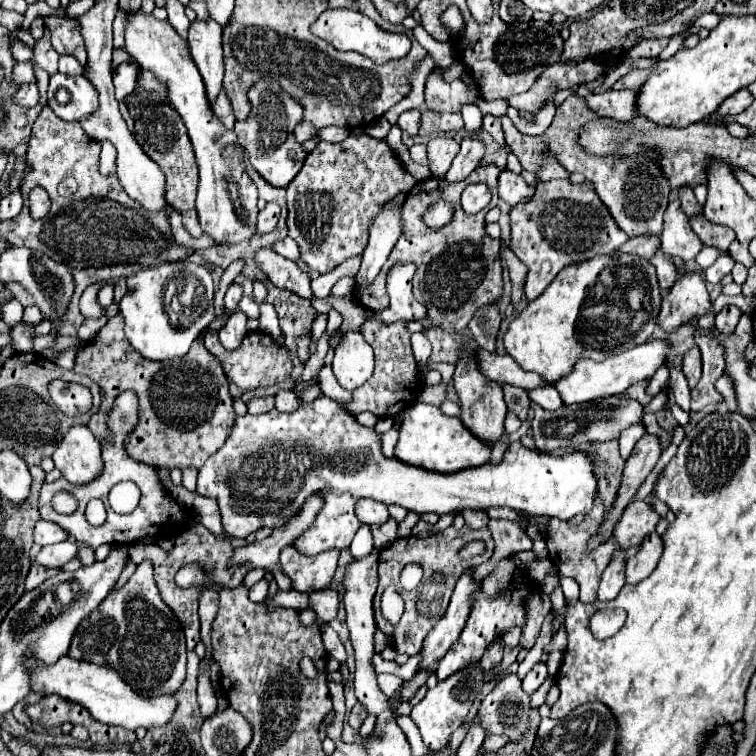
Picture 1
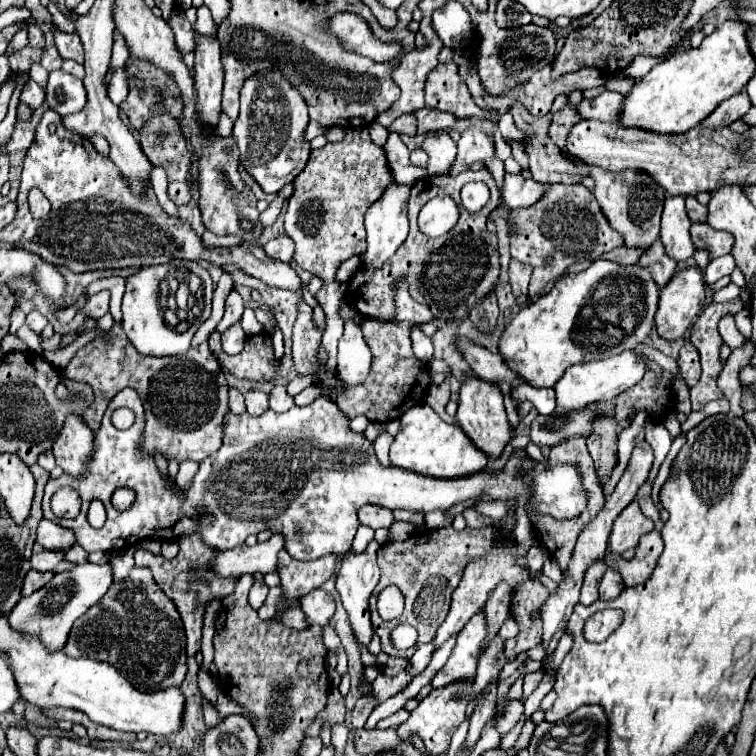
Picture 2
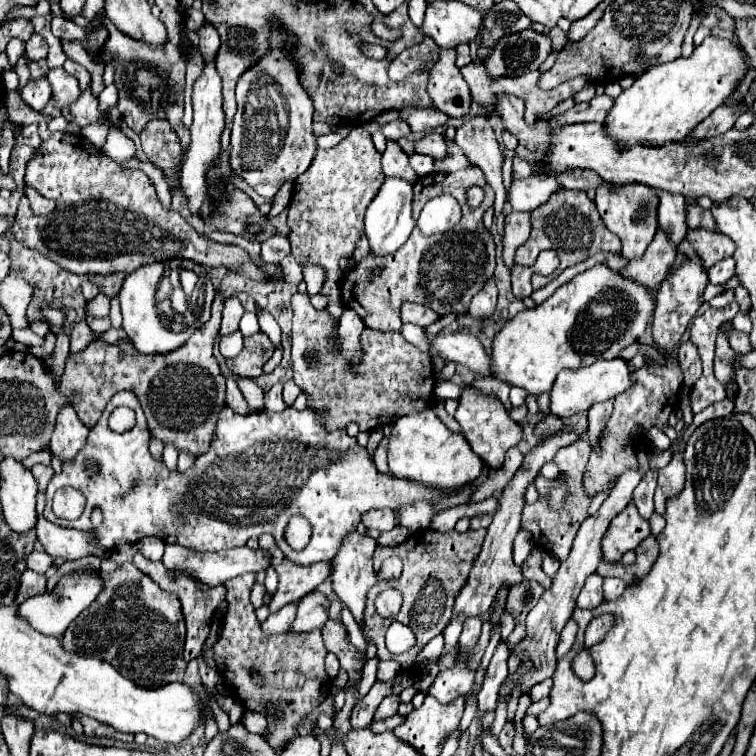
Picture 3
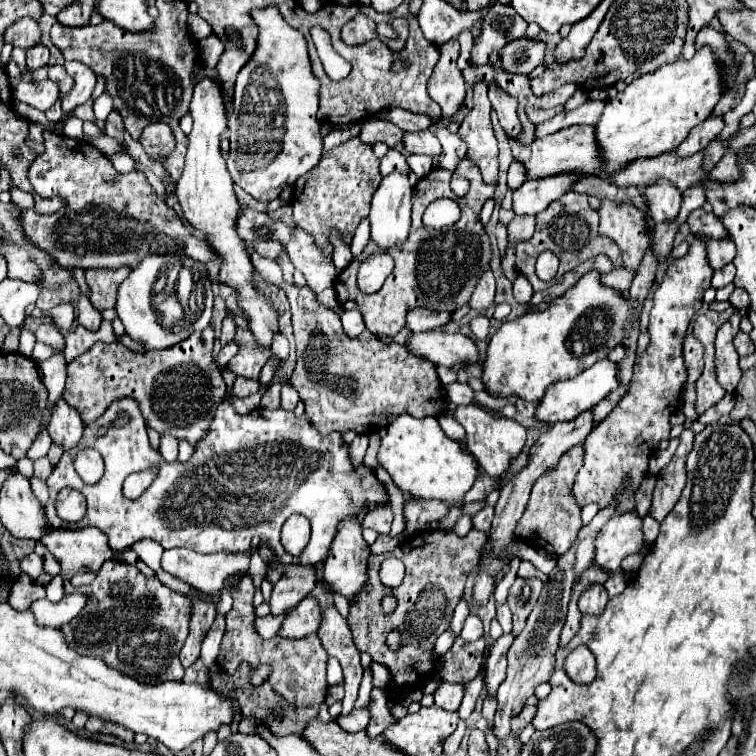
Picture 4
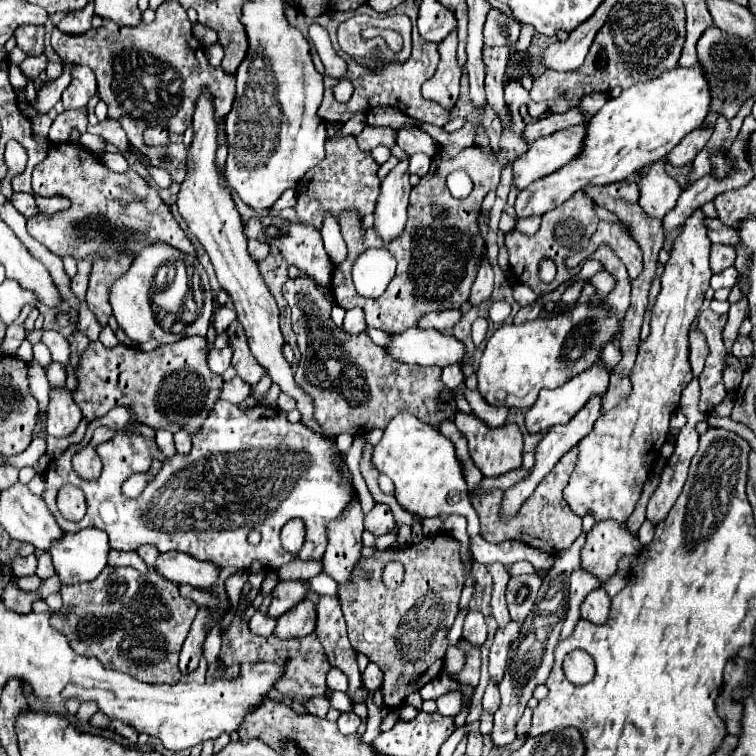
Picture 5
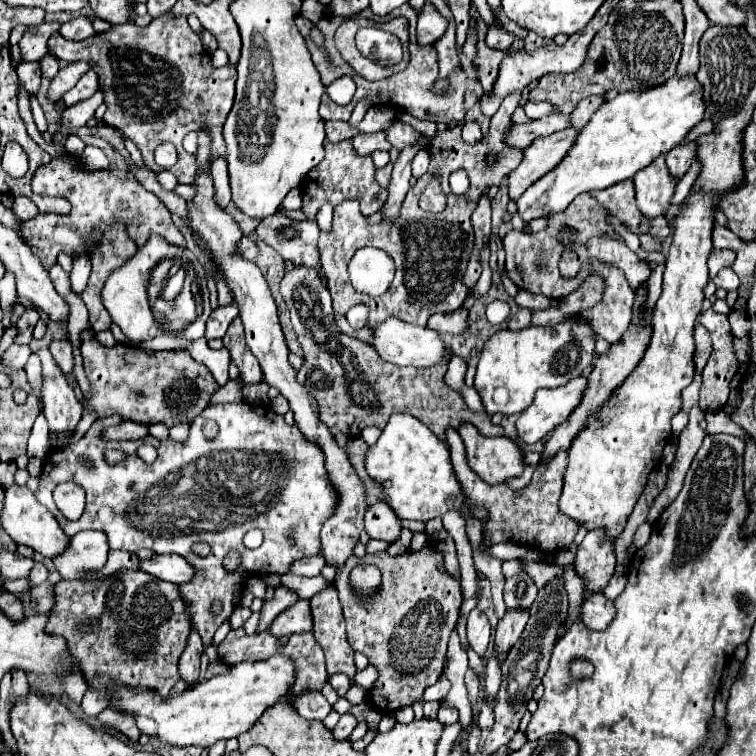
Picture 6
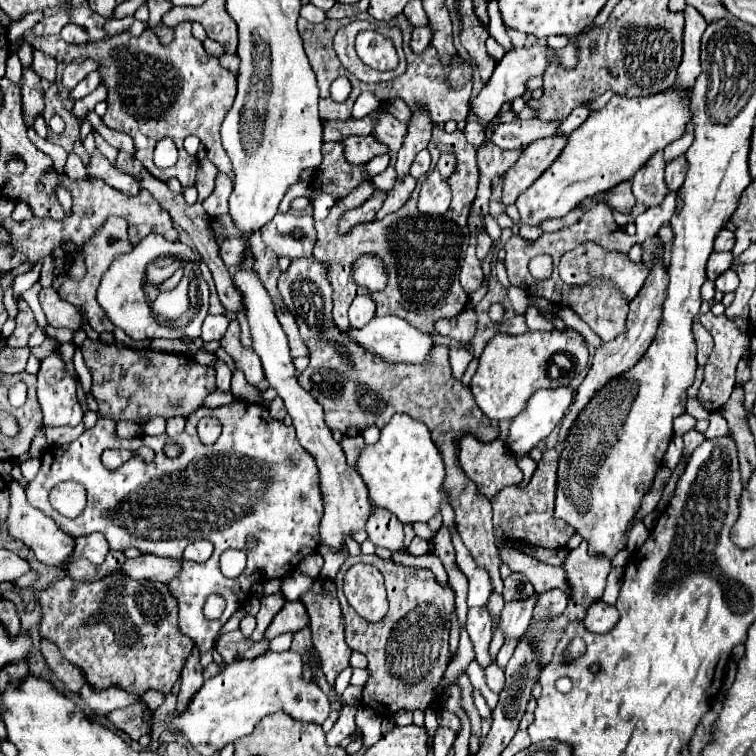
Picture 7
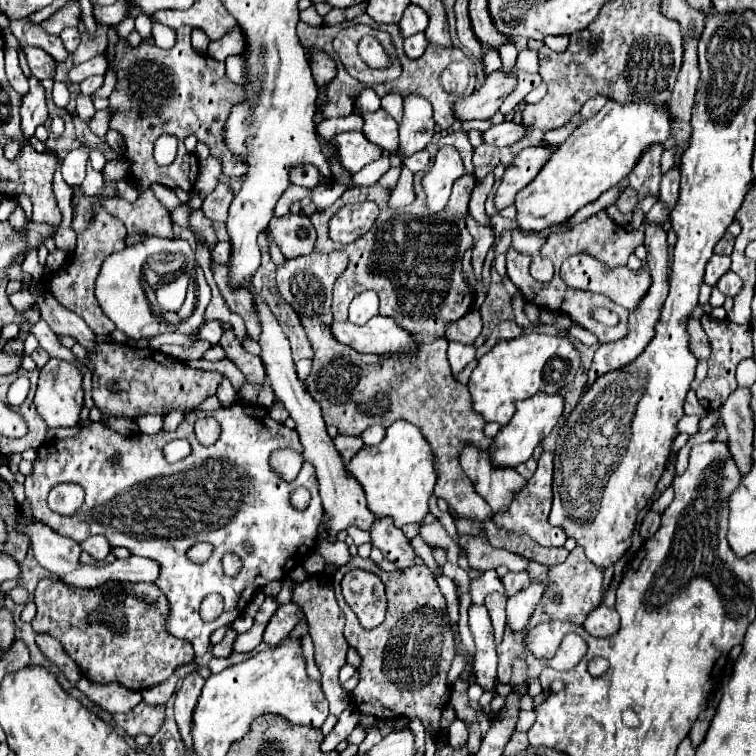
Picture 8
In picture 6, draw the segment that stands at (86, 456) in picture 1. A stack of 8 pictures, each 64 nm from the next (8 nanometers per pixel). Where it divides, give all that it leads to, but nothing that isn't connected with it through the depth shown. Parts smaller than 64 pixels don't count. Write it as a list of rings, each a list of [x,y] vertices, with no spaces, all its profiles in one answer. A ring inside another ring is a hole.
[[[42,348],[38,356],[42,364],[42,404],[48,426],[52,432],[74,430],[82,418],[82,404],[50,350]]]

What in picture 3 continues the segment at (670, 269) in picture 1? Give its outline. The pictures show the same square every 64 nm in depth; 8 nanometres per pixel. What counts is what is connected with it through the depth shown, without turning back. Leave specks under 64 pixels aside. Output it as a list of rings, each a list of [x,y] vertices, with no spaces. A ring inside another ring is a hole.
[[[658,228],[654,240],[650,242],[648,250],[640,260],[632,260],[620,274],[634,276],[634,280],[642,280],[648,288],[658,288],[666,274],[670,272],[676,258],[676,250],[672,246],[672,240],[668,238],[668,232]]]

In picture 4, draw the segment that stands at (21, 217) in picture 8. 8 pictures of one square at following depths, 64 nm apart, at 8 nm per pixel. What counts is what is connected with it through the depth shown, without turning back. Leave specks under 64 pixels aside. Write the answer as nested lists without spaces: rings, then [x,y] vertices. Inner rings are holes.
[[[14,186],[12,192],[10,192],[10,196],[12,196],[12,202],[16,204],[18,210],[30,210],[30,208],[34,208],[34,198],[32,198],[32,194],[22,192],[22,190],[18,190],[18,188]]]

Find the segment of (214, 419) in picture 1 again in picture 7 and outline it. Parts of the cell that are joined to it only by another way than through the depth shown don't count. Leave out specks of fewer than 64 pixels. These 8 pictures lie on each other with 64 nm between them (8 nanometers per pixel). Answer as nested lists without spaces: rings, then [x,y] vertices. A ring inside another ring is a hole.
[[[86,338],[82,344],[86,366],[92,374],[92,396],[98,402],[98,414],[112,420],[146,422],[148,418],[162,416],[190,416],[196,412],[204,398],[216,390],[216,374],[210,366],[200,366],[188,356],[158,352],[158,350],[134,350],[122,344],[104,344],[100,340]]]

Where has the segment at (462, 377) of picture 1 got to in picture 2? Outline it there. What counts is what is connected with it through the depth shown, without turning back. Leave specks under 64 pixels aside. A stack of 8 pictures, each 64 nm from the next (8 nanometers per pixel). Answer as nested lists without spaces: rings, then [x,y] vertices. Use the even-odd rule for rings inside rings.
[[[468,378],[462,384],[460,398],[458,398],[458,412],[456,412],[458,426],[468,434],[468,438],[480,452],[484,452],[486,456],[492,456],[492,458],[498,458],[502,454],[504,446],[510,444],[510,440],[514,438],[514,432],[516,432],[514,428],[510,428],[502,400],[504,398],[502,398],[502,392],[498,390],[498,386],[494,386],[492,382],[480,380],[480,378]]]

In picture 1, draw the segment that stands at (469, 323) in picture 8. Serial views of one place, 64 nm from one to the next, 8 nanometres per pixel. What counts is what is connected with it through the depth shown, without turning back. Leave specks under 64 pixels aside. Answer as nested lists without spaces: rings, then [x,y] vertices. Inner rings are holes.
[[[400,264],[392,268],[388,274],[388,296],[390,306],[382,312],[374,312],[372,316],[384,320],[384,322],[396,322],[396,320],[422,320],[426,318],[424,304],[416,302],[410,292],[410,282],[414,276],[412,264]]]

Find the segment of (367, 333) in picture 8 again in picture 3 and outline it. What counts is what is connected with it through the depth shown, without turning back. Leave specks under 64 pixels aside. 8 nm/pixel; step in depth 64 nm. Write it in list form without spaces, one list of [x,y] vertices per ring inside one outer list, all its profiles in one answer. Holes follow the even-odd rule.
[[[454,332],[444,336],[426,336],[430,344],[430,356],[442,358],[446,364],[464,364],[484,376],[490,376],[490,356],[484,352],[480,340],[474,334]]]

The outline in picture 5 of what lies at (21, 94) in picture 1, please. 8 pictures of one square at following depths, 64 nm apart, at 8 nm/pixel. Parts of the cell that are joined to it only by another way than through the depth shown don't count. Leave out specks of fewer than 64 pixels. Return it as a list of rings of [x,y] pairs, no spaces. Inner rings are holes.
[[[64,68],[64,72],[60,74],[60,78],[48,80],[48,82],[44,84],[44,88],[38,92],[38,98],[36,98],[38,112],[40,112],[40,114],[46,114],[48,110],[52,110],[54,104],[60,100],[62,92],[70,86],[70,82],[72,82],[70,68]]]

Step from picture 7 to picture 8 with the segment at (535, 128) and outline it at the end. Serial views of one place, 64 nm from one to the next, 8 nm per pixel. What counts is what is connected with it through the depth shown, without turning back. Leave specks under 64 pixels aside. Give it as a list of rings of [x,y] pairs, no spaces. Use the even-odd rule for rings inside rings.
[[[502,122],[482,132],[482,140],[486,144],[496,144],[500,148],[512,146],[514,142],[520,140],[520,136],[524,136],[524,128],[520,128],[520,124],[514,124],[514,122]]]

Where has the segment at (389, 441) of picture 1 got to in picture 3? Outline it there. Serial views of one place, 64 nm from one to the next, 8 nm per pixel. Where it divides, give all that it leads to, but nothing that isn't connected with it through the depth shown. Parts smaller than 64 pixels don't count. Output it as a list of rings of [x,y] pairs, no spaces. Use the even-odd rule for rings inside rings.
[[[382,438],[376,454],[374,454],[374,464],[376,464],[376,470],[380,474],[390,474],[388,472],[388,462],[386,462],[386,438]]]

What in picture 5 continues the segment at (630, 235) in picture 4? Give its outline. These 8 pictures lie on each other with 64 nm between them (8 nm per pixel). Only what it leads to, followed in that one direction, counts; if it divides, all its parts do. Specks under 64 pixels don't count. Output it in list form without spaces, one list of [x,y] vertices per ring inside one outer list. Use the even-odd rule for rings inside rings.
[[[600,222],[598,230],[592,236],[586,250],[580,250],[580,252],[572,254],[570,258],[566,258],[564,266],[568,270],[574,270],[578,264],[582,264],[586,258],[590,258],[600,244],[606,244],[606,246],[612,248],[612,252],[626,266],[626,270],[630,274],[630,280],[640,276],[640,272],[644,270],[642,268],[642,250],[640,250],[640,246],[628,236],[628,232],[624,230],[624,224],[612,224],[612,222]]]

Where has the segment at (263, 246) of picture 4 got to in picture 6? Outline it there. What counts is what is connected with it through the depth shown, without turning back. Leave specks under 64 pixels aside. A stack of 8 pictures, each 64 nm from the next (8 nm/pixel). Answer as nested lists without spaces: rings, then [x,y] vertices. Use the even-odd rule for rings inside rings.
[[[242,236],[242,240],[236,244],[236,252],[238,252],[242,258],[254,262],[256,256],[258,256],[258,246],[256,246],[256,242],[252,242],[250,238]]]

